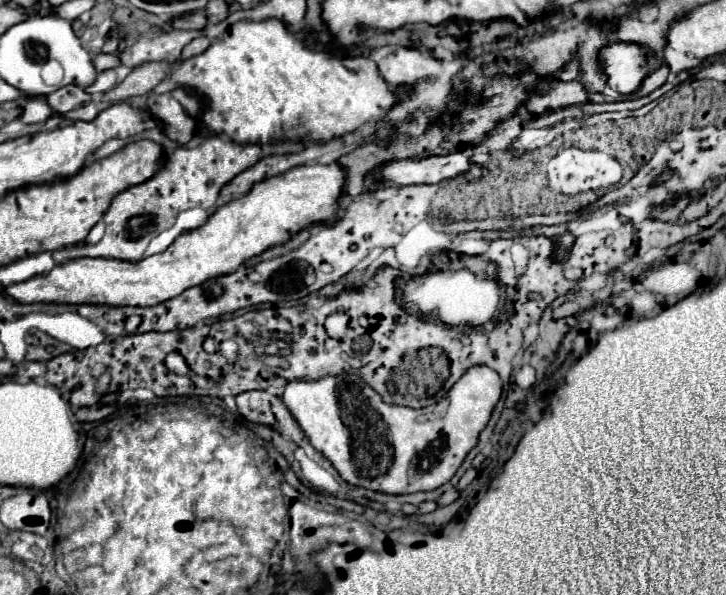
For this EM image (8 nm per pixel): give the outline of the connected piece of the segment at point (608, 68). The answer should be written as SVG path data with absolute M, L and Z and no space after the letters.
M617 42L601 50L601 64L609 76L609 86L621 94L631 94L647 76L647 56L637 44Z

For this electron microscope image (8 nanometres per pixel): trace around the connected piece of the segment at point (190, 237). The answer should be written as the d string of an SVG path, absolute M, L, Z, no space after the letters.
M333 162L325 166L297 166L279 176L261 180L253 184L253 188L241 196L233 198L227 204L215 208L205 224L195 230L189 230L173 244L159 254L141 258L137 262L131 260L109 260L109 258L73 258L63 264L55 264L55 268L47 276L33 276L25 282L11 284L3 288L3 294L13 298L15 302L57 302L57 304L109 304L109 306L155 306L169 298L179 296L183 290L205 282L207 278L215 278L221 274L235 272L243 260L261 254L263 250L287 242L295 232L303 228L311 228L315 224L327 222L327 218L335 216L337 200L343 196L345 174L343 168Z

